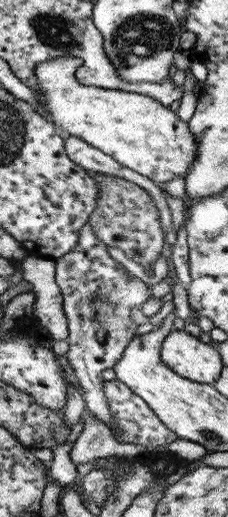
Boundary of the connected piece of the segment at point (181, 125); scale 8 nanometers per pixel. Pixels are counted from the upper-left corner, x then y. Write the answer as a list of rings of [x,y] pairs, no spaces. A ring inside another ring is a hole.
[[[56,57],[39,62],[34,67],[34,78],[38,83],[35,99],[46,109],[50,122],[56,124],[58,128],[62,128],[68,136],[83,140],[86,144],[111,156],[118,164],[153,180],[155,183],[172,180],[175,176],[184,178],[185,172],[192,164],[196,150],[187,123],[182,122],[168,106],[162,106],[157,100],[148,96],[78,84],[74,73],[80,65],[81,58]]]

